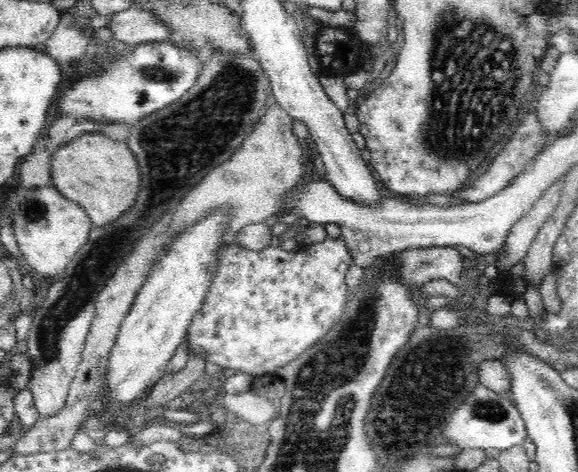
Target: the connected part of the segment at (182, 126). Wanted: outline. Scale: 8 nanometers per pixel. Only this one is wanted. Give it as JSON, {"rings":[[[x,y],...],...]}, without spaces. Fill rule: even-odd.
{"rings":[[[212,54],[204,58],[205,64],[200,71],[196,85],[188,90],[178,101],[168,107],[155,111],[131,125],[129,149],[138,161],[141,173],[140,193],[128,212],[120,215],[116,221],[98,228],[92,228],[88,241],[82,245],[75,258],[64,271],[56,276],[50,287],[46,301],[36,309],[33,324],[27,339],[27,352],[31,361],[29,381],[33,403],[40,418],[46,419],[64,409],[67,395],[77,372],[84,341],[90,331],[90,323],[96,315],[96,301],[101,290],[108,284],[112,273],[124,263],[128,251],[134,249],[138,239],[158,224],[184,197],[195,189],[208,172],[224,164],[242,145],[242,141],[262,119],[265,108],[272,96],[270,78],[264,71],[255,54]]]}

